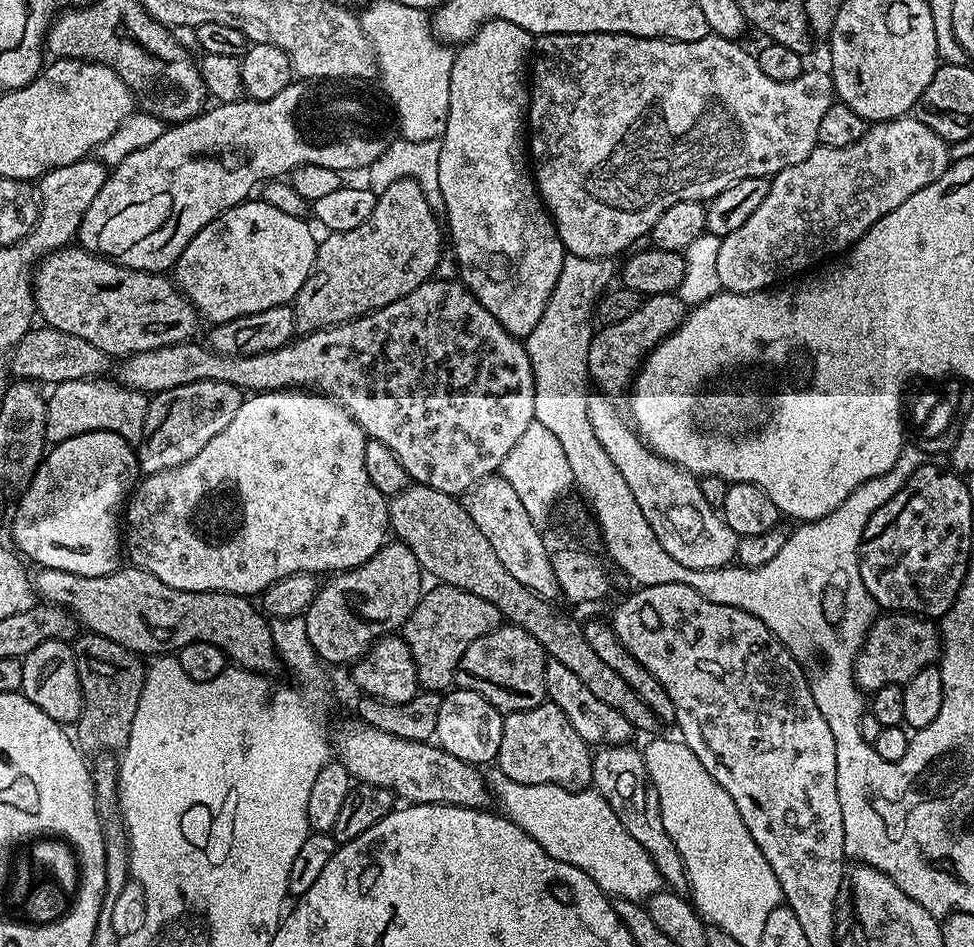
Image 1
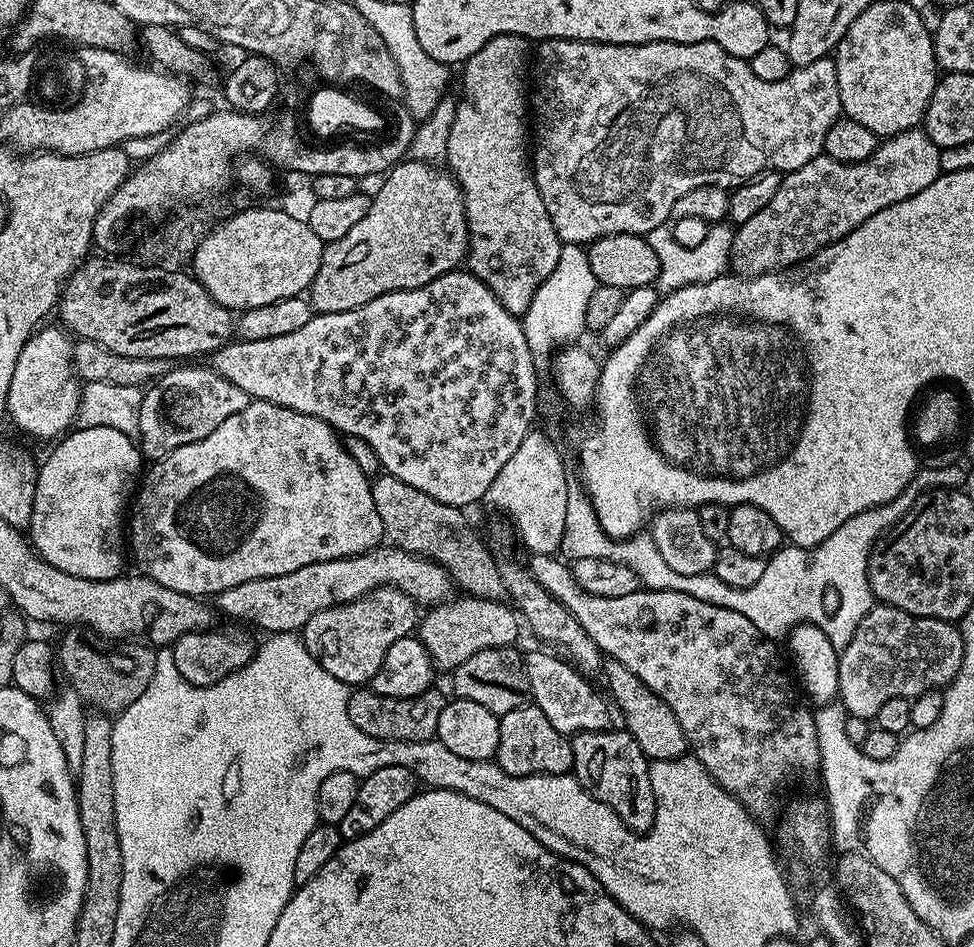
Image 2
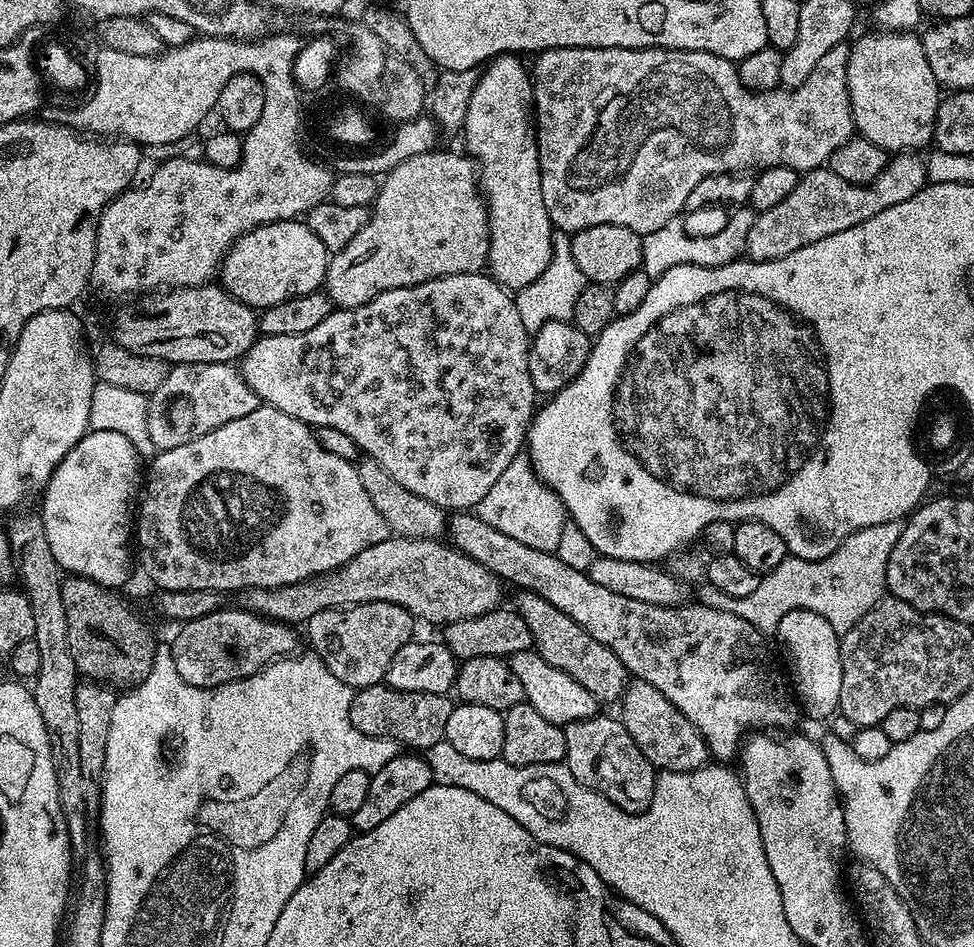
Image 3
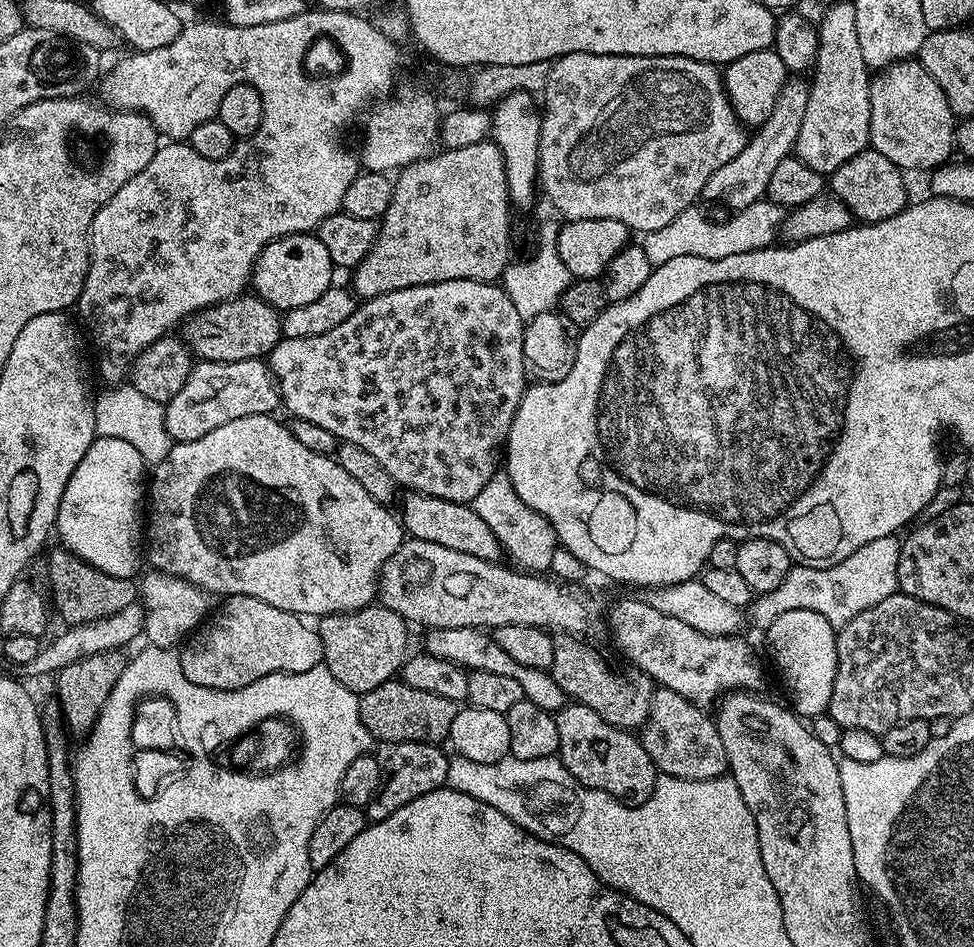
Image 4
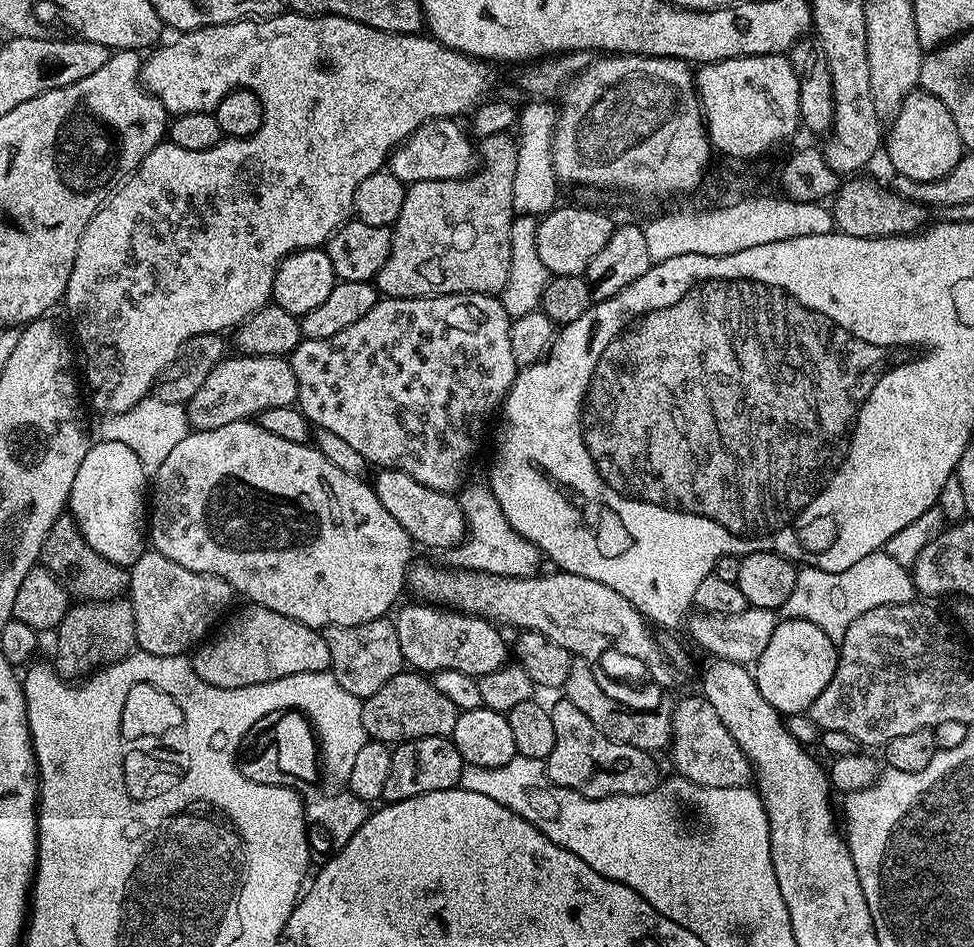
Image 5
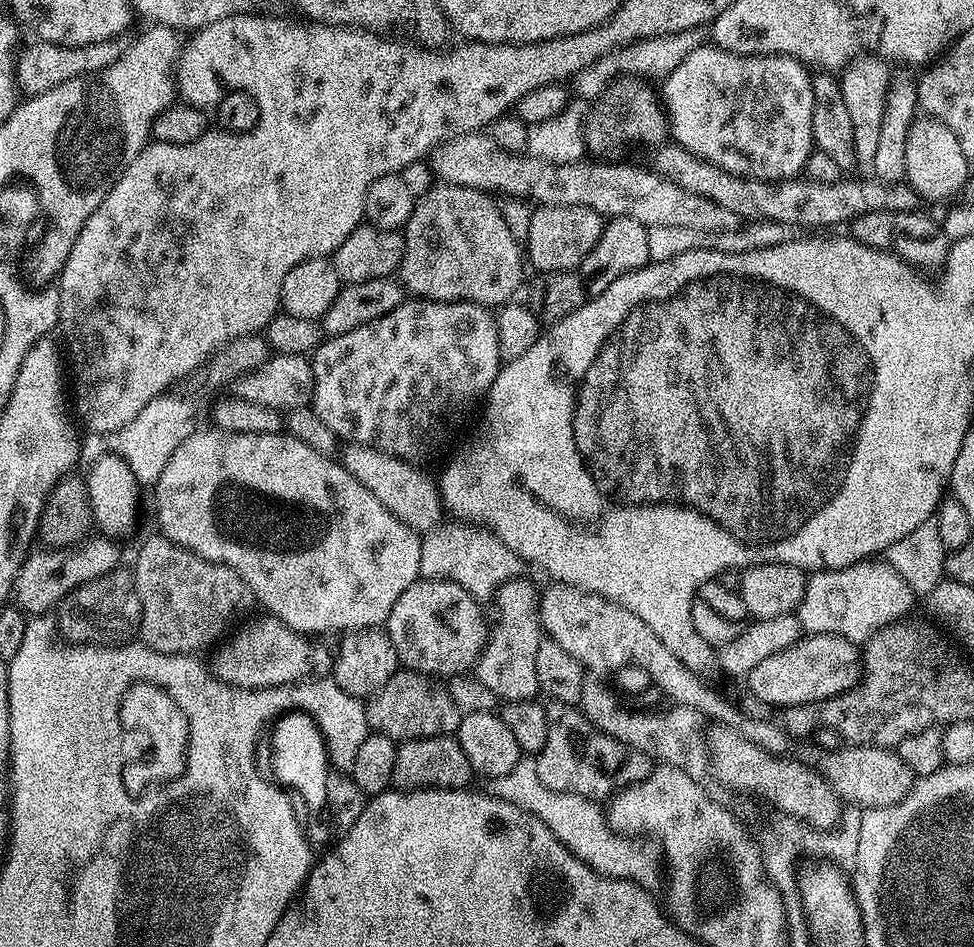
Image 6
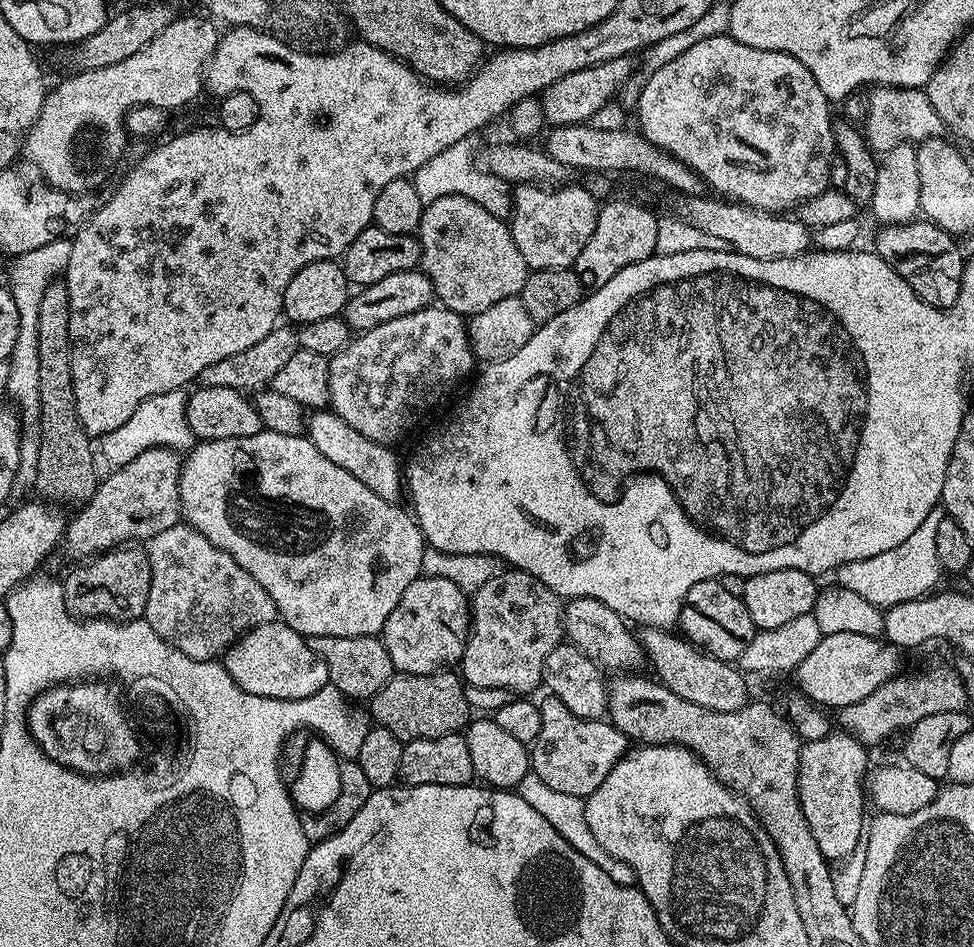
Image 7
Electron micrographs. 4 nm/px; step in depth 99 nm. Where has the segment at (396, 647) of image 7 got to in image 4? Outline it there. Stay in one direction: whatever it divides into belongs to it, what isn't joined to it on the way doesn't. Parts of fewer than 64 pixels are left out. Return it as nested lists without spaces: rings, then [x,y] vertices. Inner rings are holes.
[[[430,628],[423,633],[423,651],[434,658],[442,658],[446,662],[454,662],[460,668],[473,672],[489,672],[490,674],[506,674],[506,678],[514,678],[518,686],[522,686],[524,699],[534,702],[534,706],[542,706],[542,710],[557,713],[566,703],[564,692],[554,682],[551,671],[543,668],[522,666],[498,646],[498,642],[487,631],[478,628]]]

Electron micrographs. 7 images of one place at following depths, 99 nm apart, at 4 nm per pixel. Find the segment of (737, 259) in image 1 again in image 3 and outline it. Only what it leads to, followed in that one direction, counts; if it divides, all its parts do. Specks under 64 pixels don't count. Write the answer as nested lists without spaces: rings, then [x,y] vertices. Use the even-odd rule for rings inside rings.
[[[912,150],[895,153],[882,174],[866,185],[846,182],[846,178],[838,178],[826,166],[803,173],[782,202],[753,219],[744,247],[747,259],[781,260],[786,254],[794,254],[794,250],[802,250],[802,246],[822,242],[830,234],[842,234],[842,230],[850,230],[850,226],[858,226],[858,222],[866,222],[866,218],[874,218],[874,214],[914,198],[928,183],[924,162],[925,157]]]

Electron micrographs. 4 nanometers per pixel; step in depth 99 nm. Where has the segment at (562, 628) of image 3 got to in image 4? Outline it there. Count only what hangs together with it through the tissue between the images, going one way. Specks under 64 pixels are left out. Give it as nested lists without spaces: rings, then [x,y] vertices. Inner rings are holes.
[[[567,634],[552,637],[554,644],[554,662],[551,666],[554,682],[564,692],[569,701],[590,706],[598,718],[610,722],[615,728],[639,730],[648,720],[649,693],[639,692],[632,684],[627,684],[620,676],[608,669],[608,664],[591,648],[589,641]]]

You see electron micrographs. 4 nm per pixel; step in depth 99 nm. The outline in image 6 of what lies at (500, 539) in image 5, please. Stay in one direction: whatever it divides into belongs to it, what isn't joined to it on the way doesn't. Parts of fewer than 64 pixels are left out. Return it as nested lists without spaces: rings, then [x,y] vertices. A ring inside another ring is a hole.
[[[463,522],[448,523],[431,528],[420,536],[420,575],[423,579],[449,580],[462,586],[462,590],[470,593],[475,600],[487,602],[495,597],[503,584],[525,575],[523,558],[514,554],[514,550],[510,550],[510,546],[506,546],[506,542],[502,542],[493,532]]]

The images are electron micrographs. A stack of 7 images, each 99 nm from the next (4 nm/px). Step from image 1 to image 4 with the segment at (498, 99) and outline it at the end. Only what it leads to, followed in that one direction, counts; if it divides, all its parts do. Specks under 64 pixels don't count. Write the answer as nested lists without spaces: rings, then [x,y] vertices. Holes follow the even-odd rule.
[[[514,92],[503,96],[491,109],[492,143],[502,150],[506,162],[508,199],[513,209],[528,208],[538,196],[538,177],[540,174],[540,122],[542,108],[537,97],[531,92]]]

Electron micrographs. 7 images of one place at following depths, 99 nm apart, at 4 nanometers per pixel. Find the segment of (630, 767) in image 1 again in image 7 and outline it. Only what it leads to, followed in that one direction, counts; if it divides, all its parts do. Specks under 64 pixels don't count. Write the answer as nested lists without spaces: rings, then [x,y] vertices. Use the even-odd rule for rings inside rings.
[[[551,694],[539,701],[542,714],[542,730],[536,741],[530,745],[531,771],[562,794],[587,798],[602,786],[606,774],[614,770],[614,766],[630,751],[630,741],[622,730],[618,730],[607,719],[587,720],[578,718],[578,714],[570,714],[558,698]]]

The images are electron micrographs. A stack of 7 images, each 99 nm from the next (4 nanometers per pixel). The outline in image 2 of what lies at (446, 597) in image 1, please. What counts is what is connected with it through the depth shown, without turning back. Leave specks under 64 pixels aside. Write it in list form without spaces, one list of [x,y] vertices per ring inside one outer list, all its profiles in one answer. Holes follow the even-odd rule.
[[[467,594],[457,598],[449,598],[442,604],[427,609],[418,624],[418,635],[426,650],[432,656],[432,663],[437,669],[455,670],[466,662],[466,658],[474,658],[478,650],[491,648],[507,648],[517,643],[522,632],[522,620],[515,607],[498,600],[479,600]]]

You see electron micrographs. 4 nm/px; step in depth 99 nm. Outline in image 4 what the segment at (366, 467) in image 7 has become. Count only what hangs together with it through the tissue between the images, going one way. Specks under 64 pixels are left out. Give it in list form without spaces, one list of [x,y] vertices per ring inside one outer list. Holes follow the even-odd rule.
[[[408,492],[404,505],[398,508],[398,516],[402,527],[411,539],[438,542],[438,546],[446,546],[449,550],[459,550],[461,554],[474,554],[474,558],[482,558],[493,562],[499,561],[502,549],[498,538],[494,538],[494,530],[478,518],[471,503],[459,504],[446,498],[434,498],[421,492]]]

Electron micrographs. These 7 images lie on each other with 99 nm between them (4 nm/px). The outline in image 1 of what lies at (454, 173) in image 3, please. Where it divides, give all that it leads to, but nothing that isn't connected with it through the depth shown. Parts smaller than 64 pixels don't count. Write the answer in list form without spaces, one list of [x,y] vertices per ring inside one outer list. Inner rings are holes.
[[[394,182],[384,193],[377,195],[374,214],[370,214],[362,226],[345,232],[329,232],[317,243],[316,261],[294,301],[297,333],[317,332],[332,324],[345,324],[367,312],[390,306],[390,302],[398,302],[398,298],[406,298],[406,294],[418,290],[418,286],[436,276],[436,268],[445,252],[446,232],[441,217],[427,205],[418,182]]]

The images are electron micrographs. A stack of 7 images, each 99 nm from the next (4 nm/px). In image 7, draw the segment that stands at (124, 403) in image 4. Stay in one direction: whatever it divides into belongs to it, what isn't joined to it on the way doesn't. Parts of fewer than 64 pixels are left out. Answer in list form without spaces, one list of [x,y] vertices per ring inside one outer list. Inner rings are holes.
[[[170,390],[166,394],[154,394],[154,398],[146,398],[130,419],[118,426],[118,430],[110,430],[110,434],[99,437],[98,452],[109,460],[112,468],[120,468],[126,462],[134,462],[138,454],[146,454],[151,448],[174,448],[184,454],[193,447],[194,437],[190,430],[190,422],[186,422],[186,402],[188,392]],[[104,455],[104,456],[103,456]]]

